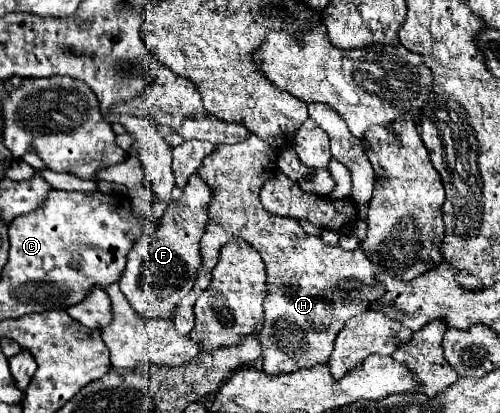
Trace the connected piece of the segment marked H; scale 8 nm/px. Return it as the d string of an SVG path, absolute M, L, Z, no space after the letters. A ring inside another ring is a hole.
M253 133L243 143L219 145L217 151L203 161L197 173L213 189L209 225L201 239L203 265L189 297L181 301L181 307L177 303L173 323L181 335L187 335L193 329L193 303L197 293L209 287L211 271L217 265L221 247L231 239L243 239L261 255L267 267L265 323L259 333L259 343L263 347L263 371L267 375L285 375L329 361L333 341L345 321L367 311L371 301L377 301L377 297L383 295L383 289L377 287L375 281L375 275L383 269L371 263L361 247L345 251L339 245L325 245L321 237L305 233L297 219L267 213L259 201L259 191L265 181L277 173L275 161L277 151ZM343 279L355 279L359 291L341 291L337 285Z

